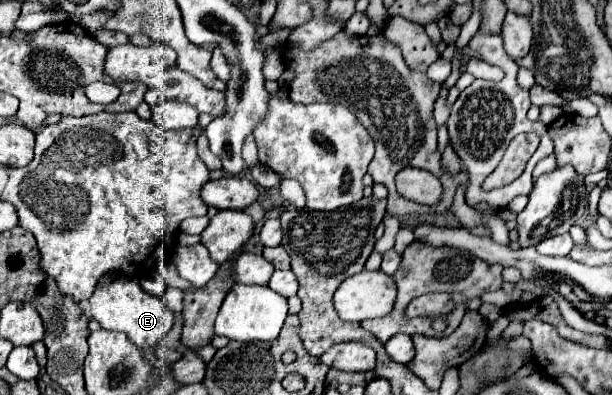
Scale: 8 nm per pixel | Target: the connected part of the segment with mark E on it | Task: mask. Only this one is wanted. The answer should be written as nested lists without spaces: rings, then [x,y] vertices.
[[[117,278],[103,288],[95,288],[93,296],[89,298],[91,318],[95,318],[101,324],[101,328],[105,328],[105,330],[125,332],[127,338],[137,348],[157,346],[163,340],[163,336],[173,328],[173,312],[163,306],[161,298],[155,298],[155,296],[147,298],[147,296],[149,294],[145,290],[141,290],[137,280]]]

